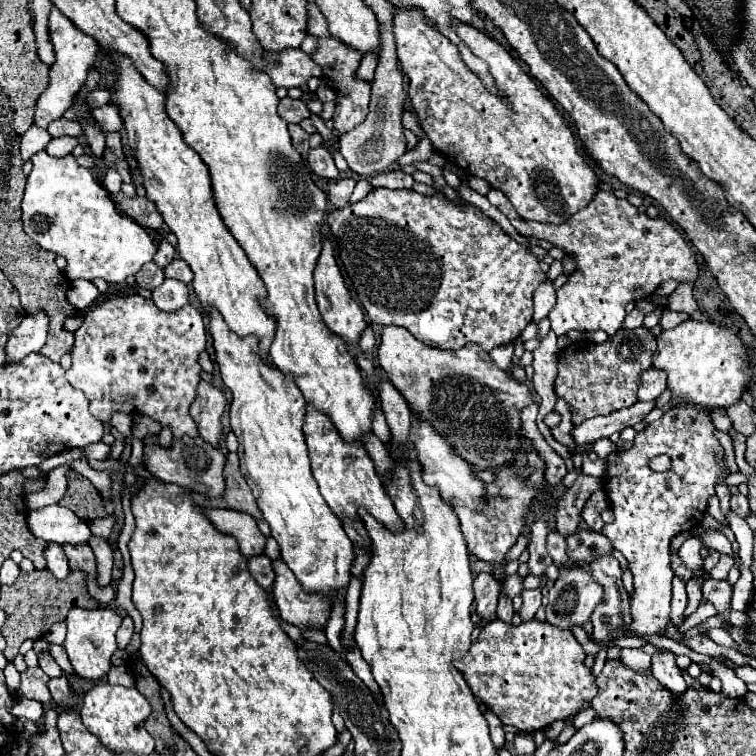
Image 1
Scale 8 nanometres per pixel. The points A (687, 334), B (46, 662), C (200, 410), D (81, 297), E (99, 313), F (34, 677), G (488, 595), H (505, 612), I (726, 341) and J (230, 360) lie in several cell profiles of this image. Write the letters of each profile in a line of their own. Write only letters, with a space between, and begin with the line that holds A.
A I
B
C
D
E
F
G
H
J

